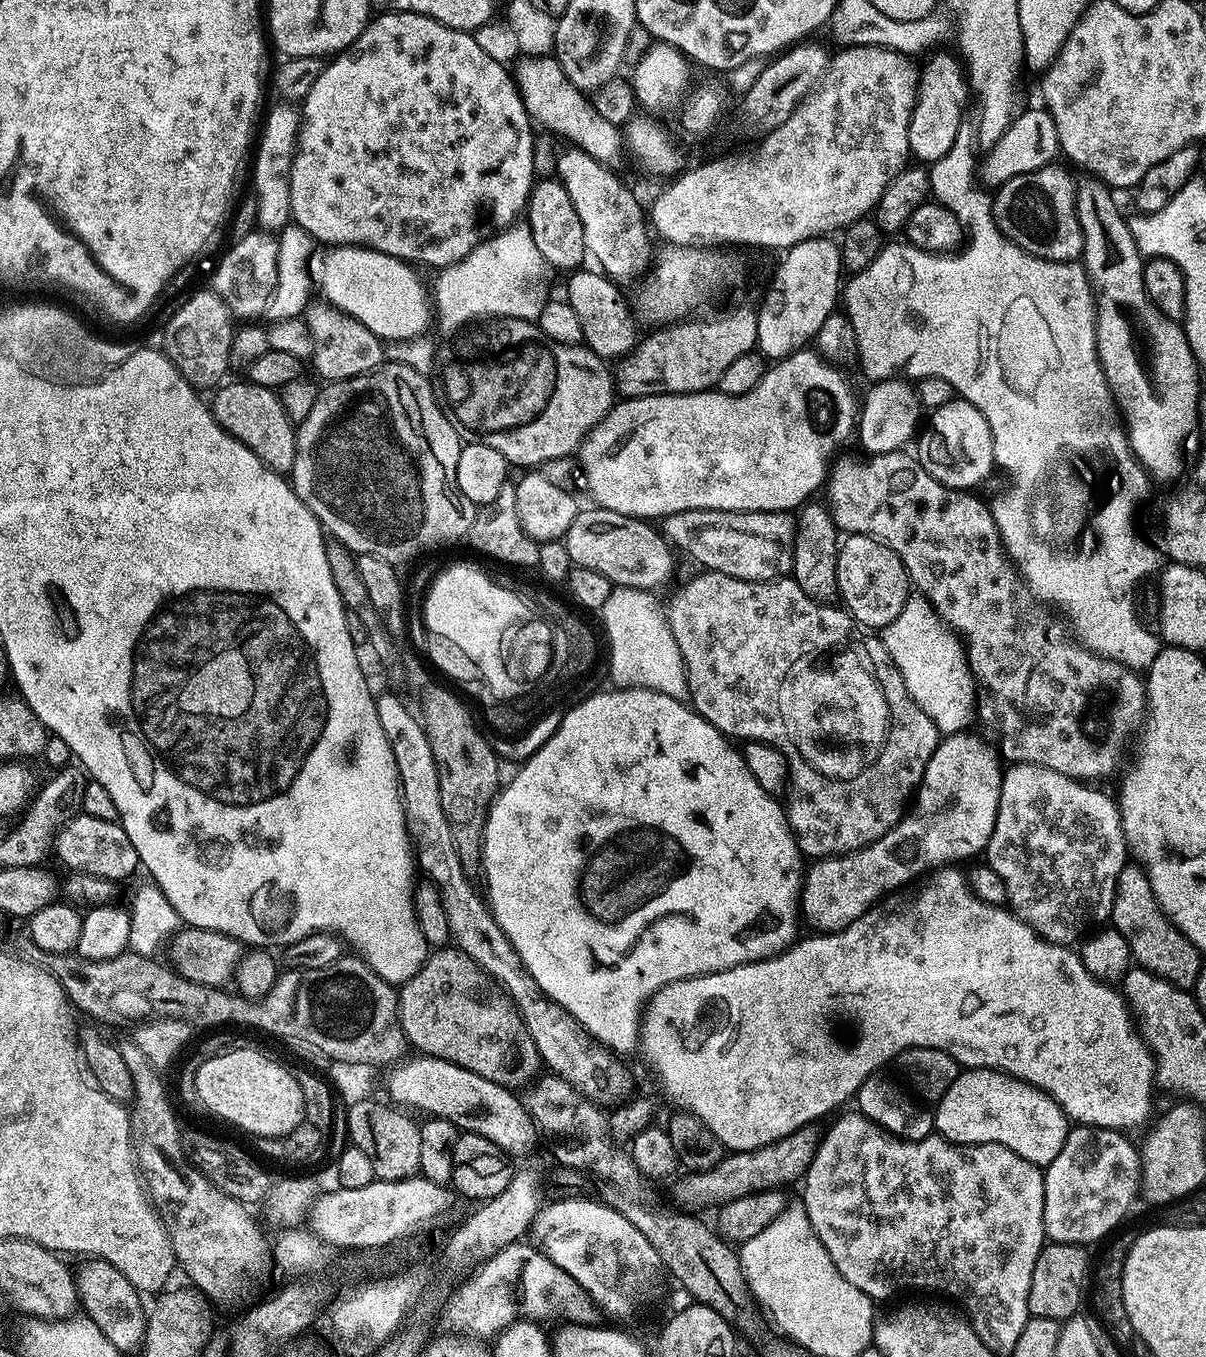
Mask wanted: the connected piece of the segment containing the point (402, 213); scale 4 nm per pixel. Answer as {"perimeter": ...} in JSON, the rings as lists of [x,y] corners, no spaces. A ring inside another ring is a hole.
{"perimeter":[[[385,11],[380,17],[369,19],[367,26],[362,30],[362,34],[352,43],[349,48],[344,49],[335,58],[329,59],[323,65],[318,74],[318,78],[314,82],[314,86],[306,94],[306,98],[302,101],[302,111],[300,112],[300,131],[296,134],[296,156],[292,160],[292,169],[290,170],[290,206],[292,207],[291,219],[302,230],[306,230],[312,236],[313,241],[324,243],[324,246],[355,246],[358,248],[373,248],[382,254],[390,254],[396,256],[399,260],[415,262],[417,265],[429,264],[435,270],[443,270],[450,264],[457,264],[462,258],[466,258],[466,254],[470,254],[470,250],[478,247],[484,237],[484,224],[480,224],[480,220],[484,220],[484,216],[488,216],[488,212],[492,212],[492,208],[496,208],[496,225],[501,230],[513,225],[517,218],[516,215],[523,213],[528,205],[529,199],[534,191],[534,179],[532,175],[536,172],[538,161],[534,151],[534,143],[532,144],[532,131],[534,125],[526,106],[520,97],[520,91],[516,88],[516,82],[513,73],[507,67],[498,62],[494,62],[494,58],[490,58],[478,47],[475,35],[462,30],[454,30],[450,26],[446,26],[442,22],[438,22],[429,16],[423,16],[417,12],[389,12]]]}

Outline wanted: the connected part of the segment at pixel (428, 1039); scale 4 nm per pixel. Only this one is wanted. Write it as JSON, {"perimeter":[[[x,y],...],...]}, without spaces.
{"perimeter":[[[461,948],[435,949],[398,995],[400,1025],[417,1053],[454,1062],[513,1090],[527,1089],[541,1075],[538,1046],[534,1046],[510,994]]]}

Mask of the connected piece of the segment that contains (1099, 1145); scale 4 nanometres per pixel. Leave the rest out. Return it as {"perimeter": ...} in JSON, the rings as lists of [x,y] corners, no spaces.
{"perimeter":[[[1069,1127],[1066,1142],[1062,1142],[1062,1150],[1058,1150],[1058,1158],[1043,1169],[1044,1234],[1051,1243],[1089,1246],[1095,1240],[1103,1241],[1109,1233],[1121,1227],[1119,1224],[1131,1210],[1136,1196],[1138,1200],[1138,1187],[1142,1182],[1137,1145],[1132,1145],[1124,1136],[1127,1135],[1115,1128]]]}

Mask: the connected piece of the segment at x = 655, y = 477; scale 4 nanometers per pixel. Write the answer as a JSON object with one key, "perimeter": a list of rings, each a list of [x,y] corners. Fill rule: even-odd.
{"perimeter":[[[801,350],[775,361],[765,371],[764,380],[758,382],[758,386],[754,386],[754,390],[750,390],[745,396],[731,396],[719,390],[691,392],[690,394],[665,392],[663,396],[634,396],[613,403],[611,410],[588,431],[588,435],[581,441],[578,449],[578,468],[582,473],[582,484],[588,487],[588,492],[592,495],[591,503],[597,508],[614,510],[614,514],[626,514],[649,522],[656,522],[670,514],[689,512],[690,510],[795,513],[797,509],[815,497],[812,495],[819,488],[821,491],[830,471],[830,461],[833,459],[832,451],[839,446],[840,440],[846,439],[851,432],[852,435],[854,432],[854,421],[858,416],[858,400],[857,397],[856,400],[852,397],[847,382],[839,372],[841,371],[837,367],[823,360],[815,351]],[[811,396],[828,396],[829,402],[832,403],[832,408],[836,411],[836,421],[833,422],[829,432],[820,432],[819,426],[812,421],[812,412],[808,409],[808,399]]]}

